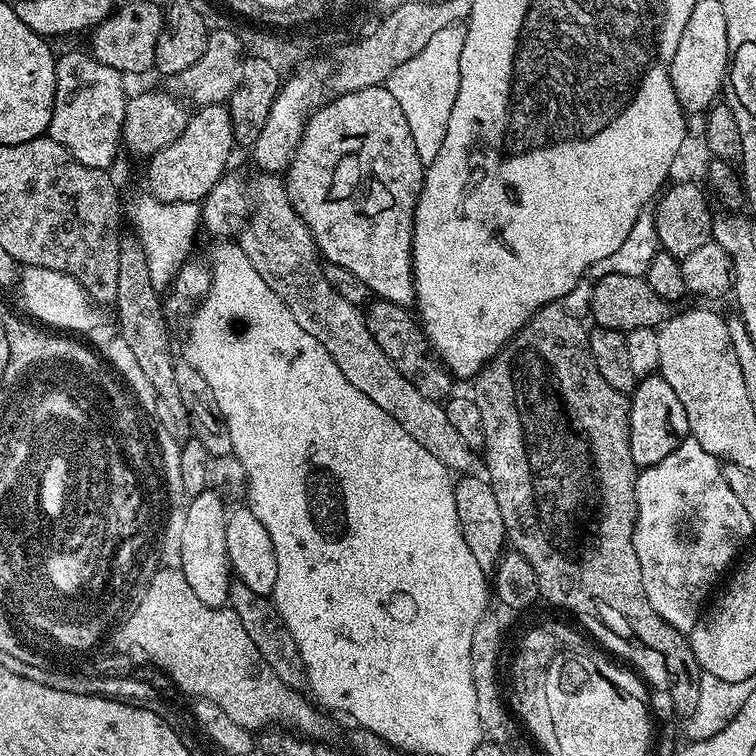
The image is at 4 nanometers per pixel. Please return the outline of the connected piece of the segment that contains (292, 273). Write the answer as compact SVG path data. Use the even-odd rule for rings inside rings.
M271 172L256 174L252 184L250 180L250 200L254 207L247 217L246 227L239 233L238 251L254 270L258 270L258 274L262 274L262 282L282 298L290 314L294 314L294 322L298 322L298 326L302 326L302 330L306 330L306 334L310 334L310 338L317 340L326 354L334 358L338 370L346 374L346 382L350 382L354 390L362 390L374 406L382 406L382 410L386 410L386 414L390 414L390 418L394 418L414 442L426 446L426 450L430 450L430 454L453 473L471 473L475 469L472 467L476 464L477 453L458 438L454 426L450 426L450 418L446 418L444 404L422 398L422 394L398 374L394 362L390 362L390 358L382 354L378 342L374 342L365 313L357 305L346 302L346 298L326 282L320 250L306 222L302 222L294 210L285 181Z

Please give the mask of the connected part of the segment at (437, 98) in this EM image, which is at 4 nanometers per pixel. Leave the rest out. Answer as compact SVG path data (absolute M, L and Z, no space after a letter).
M463 23L446 26L434 34L420 54L394 70L386 83L402 114L406 114L406 126L410 126L410 134L414 134L418 158L426 166L438 158L438 150L442 150L446 138L446 126L450 126L450 110L454 110L454 98L458 98L462 46L466 46L467 33Z

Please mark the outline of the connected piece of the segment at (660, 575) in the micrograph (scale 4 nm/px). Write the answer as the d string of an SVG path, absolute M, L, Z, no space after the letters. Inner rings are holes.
M684 440L662 462L639 469L634 550L642 566L642 586L650 606L679 632L691 633L700 621L714 589L752 532L754 525L730 490L721 461L702 450L702 442Z

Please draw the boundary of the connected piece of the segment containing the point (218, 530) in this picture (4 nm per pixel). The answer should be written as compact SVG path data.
M207 490L187 501L186 522L183 523L180 572L190 590L206 606L223 608L229 603L228 592L234 581L226 548L226 524L229 513L224 510L225 499L216 490Z

